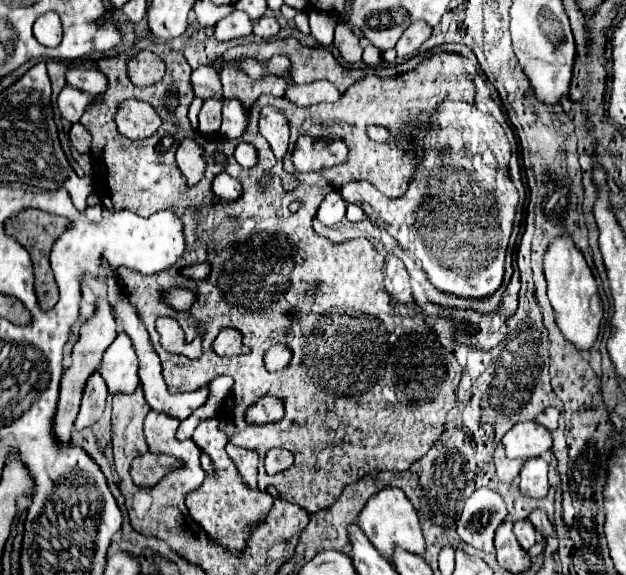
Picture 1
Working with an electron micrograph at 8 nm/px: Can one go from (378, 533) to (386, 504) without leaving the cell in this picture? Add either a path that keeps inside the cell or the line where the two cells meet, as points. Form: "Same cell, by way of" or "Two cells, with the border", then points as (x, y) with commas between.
Same cell, by way of (388, 519)

